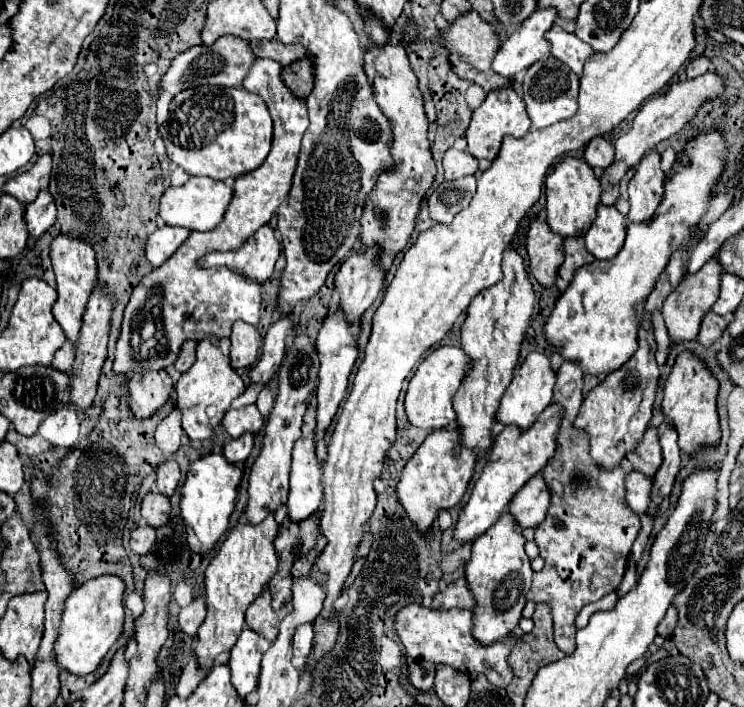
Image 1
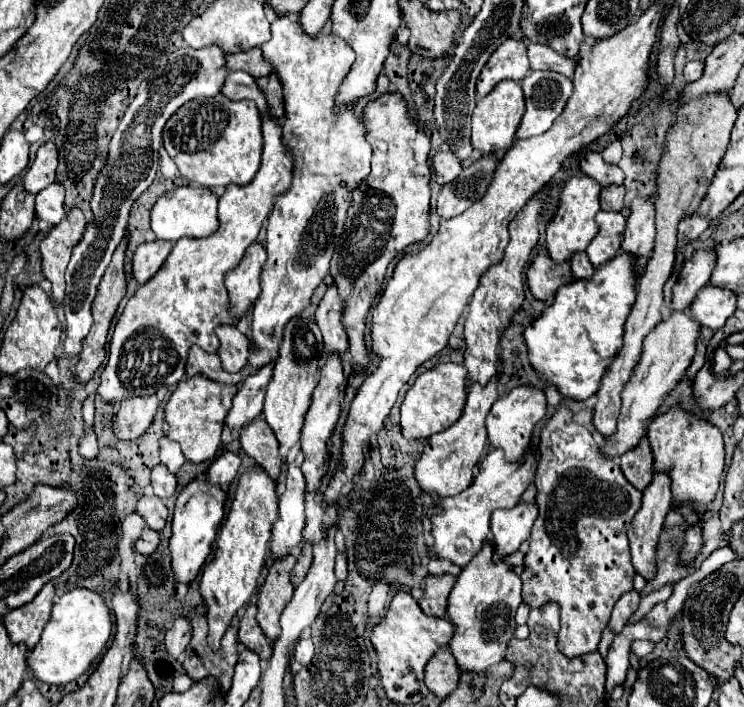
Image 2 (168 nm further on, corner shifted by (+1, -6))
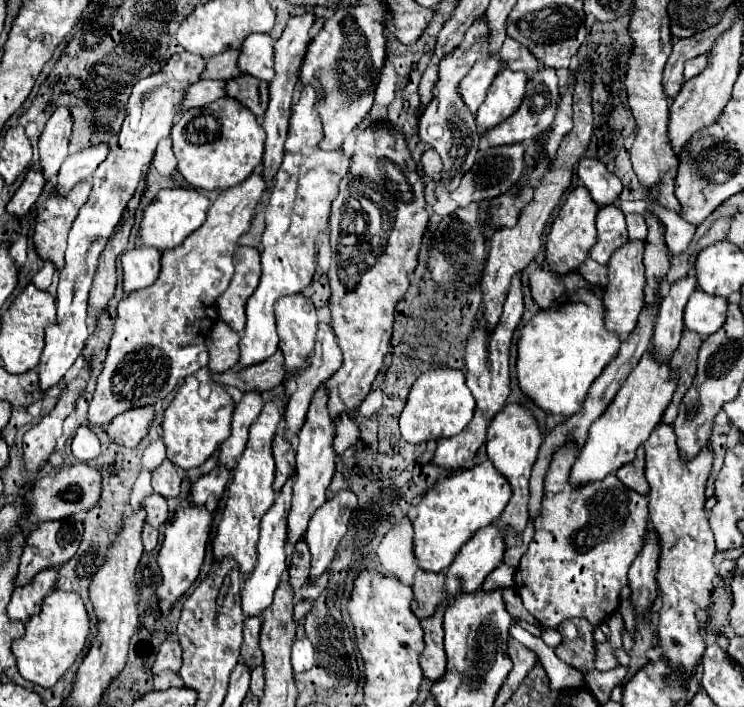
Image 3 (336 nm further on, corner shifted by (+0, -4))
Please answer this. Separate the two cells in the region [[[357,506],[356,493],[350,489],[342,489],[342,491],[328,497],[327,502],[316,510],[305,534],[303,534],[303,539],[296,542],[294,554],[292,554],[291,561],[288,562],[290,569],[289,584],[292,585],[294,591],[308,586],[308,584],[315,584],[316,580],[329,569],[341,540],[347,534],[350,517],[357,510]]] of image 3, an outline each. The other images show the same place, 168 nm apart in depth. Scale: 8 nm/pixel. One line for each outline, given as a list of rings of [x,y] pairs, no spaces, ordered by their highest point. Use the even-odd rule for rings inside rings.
[[[342,489],[342,491],[338,491],[328,497],[327,502],[316,510],[314,516],[312,516],[307,530],[303,534],[303,540],[305,540],[311,554],[311,569],[308,584],[315,584],[316,580],[331,566],[332,560],[334,560],[337,549],[339,549],[339,545],[341,544],[341,540],[347,534],[350,517],[357,510],[357,506],[356,493],[350,489]]]
[[[301,539],[296,542],[294,554],[292,554],[291,561],[288,562],[288,567],[290,569],[289,584],[292,585],[294,591],[308,586],[311,554],[305,540]]]

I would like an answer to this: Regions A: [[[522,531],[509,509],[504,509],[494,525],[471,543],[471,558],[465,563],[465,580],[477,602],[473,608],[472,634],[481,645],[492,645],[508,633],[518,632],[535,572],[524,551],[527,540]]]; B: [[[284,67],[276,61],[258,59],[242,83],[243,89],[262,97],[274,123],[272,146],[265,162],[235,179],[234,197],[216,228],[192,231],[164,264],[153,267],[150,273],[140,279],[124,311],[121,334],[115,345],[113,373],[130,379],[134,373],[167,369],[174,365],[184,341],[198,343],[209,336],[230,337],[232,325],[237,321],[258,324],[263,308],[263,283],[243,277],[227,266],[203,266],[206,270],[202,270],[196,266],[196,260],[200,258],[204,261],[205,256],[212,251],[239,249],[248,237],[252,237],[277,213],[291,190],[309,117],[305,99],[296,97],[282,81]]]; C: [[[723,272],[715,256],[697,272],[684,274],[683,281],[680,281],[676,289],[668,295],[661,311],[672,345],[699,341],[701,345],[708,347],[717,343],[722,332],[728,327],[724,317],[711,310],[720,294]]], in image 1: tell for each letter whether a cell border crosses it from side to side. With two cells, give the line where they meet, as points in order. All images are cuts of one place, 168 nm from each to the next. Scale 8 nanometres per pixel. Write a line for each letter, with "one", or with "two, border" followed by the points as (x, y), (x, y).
A: one
B: one
C: two, border (710, 310), (700, 320), (697, 340)

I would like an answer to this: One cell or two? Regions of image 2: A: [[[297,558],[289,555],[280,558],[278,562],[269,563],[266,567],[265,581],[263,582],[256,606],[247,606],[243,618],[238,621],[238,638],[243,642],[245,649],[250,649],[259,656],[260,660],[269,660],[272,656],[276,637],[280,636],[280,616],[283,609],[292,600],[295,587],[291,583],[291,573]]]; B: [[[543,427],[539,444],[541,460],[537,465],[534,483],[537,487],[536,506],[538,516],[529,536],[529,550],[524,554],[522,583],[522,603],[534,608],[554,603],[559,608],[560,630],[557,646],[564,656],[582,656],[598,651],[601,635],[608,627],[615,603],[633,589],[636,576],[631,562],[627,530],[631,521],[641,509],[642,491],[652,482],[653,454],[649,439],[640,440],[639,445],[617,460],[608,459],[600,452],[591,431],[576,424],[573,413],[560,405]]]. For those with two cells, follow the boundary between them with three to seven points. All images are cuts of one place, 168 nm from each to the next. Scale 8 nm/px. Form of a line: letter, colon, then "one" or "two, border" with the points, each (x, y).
A: two, border (256, 606), (256, 621), (271, 647)
B: two, border (617, 460), (622, 475), (641, 491)

